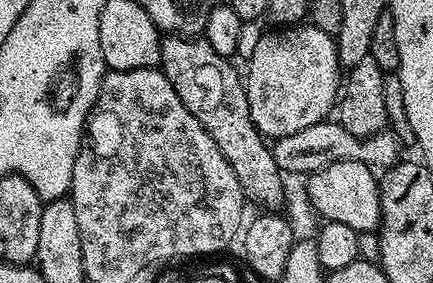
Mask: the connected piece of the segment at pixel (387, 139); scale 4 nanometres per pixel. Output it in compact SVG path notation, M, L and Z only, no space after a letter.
M336 120L319 122L310 128L302 128L302 132L290 132L290 136L275 139L271 143L271 148L278 168L288 176L291 174L301 174L301 176L317 174L322 168L326 168L338 160L358 160L377 171L384 172L389 167L395 166L402 158L400 155L402 147L395 134L385 132L369 138L359 138L346 132L346 128L342 128L339 121Z

